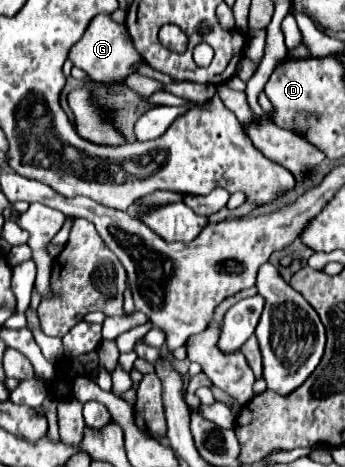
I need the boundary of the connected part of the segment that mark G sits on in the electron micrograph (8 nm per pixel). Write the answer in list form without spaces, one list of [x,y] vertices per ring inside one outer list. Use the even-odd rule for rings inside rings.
[[[97,16],[91,20],[83,38],[71,48],[71,60],[75,62],[75,66],[85,70],[89,82],[105,86],[123,86],[127,76],[137,72],[137,64],[145,62],[137,52],[125,24],[119,24],[109,16]]]

